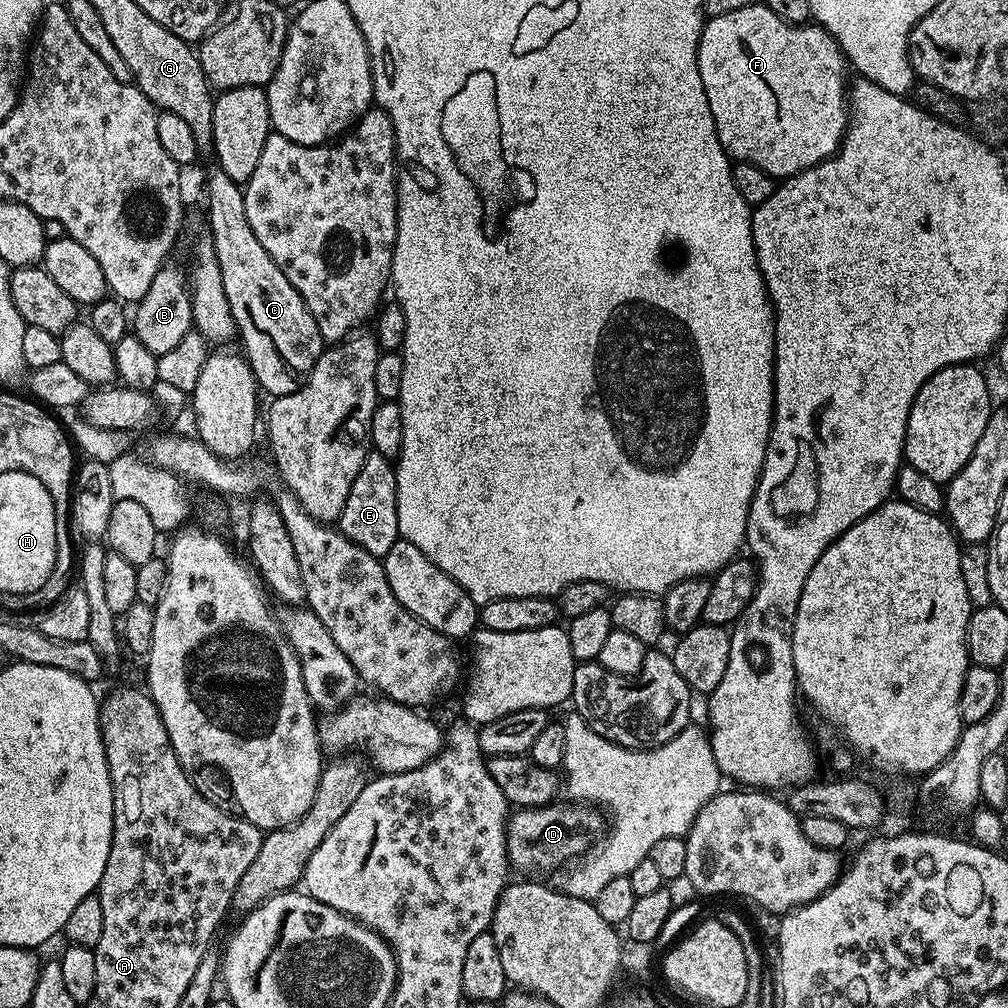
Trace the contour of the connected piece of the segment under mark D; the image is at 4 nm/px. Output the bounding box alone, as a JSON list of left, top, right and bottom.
[508,802,605,872]

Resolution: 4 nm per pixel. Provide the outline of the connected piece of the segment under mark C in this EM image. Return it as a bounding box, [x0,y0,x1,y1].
[208,166,326,398]

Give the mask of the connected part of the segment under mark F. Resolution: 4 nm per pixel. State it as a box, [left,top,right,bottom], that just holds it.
[698,2,850,178]

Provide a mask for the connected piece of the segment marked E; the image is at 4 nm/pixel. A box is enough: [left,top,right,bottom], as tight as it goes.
[338,451,400,558]

